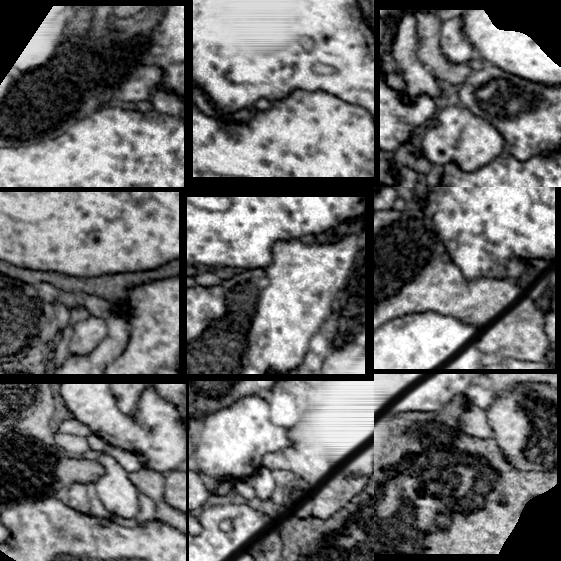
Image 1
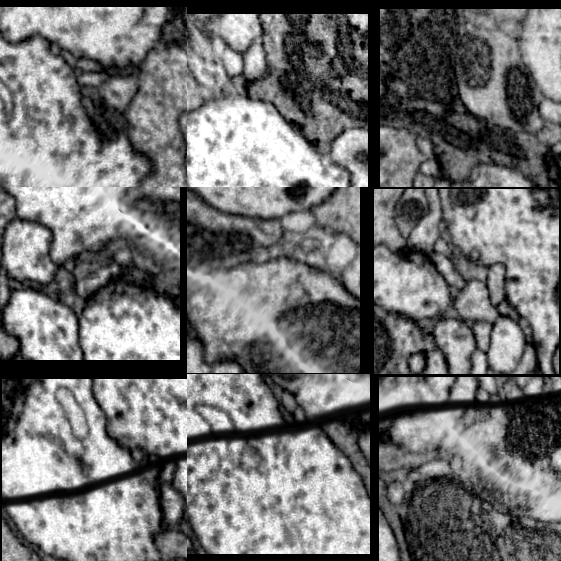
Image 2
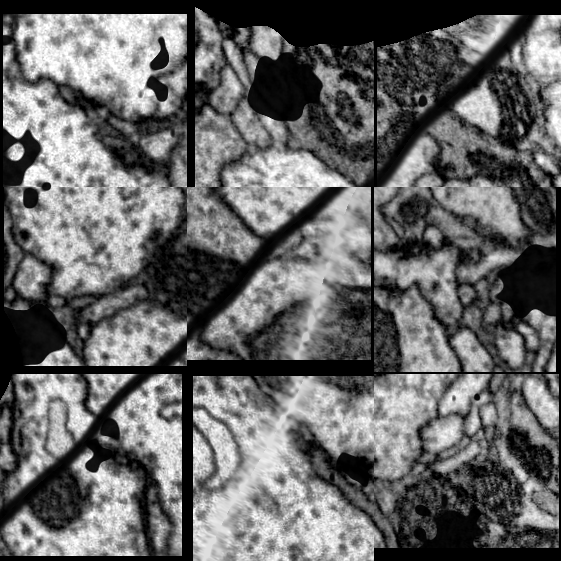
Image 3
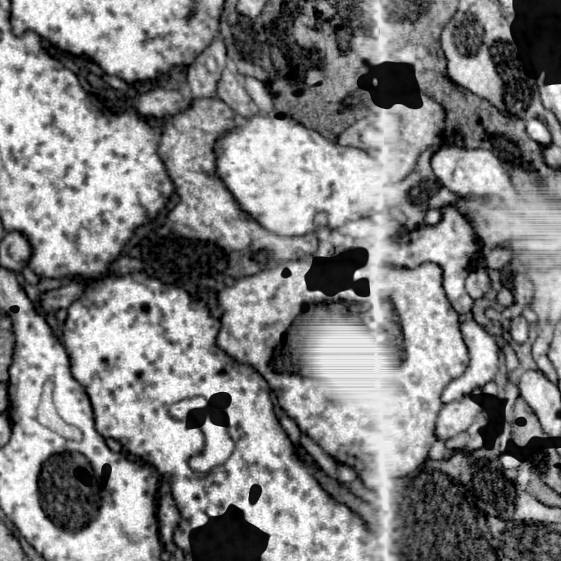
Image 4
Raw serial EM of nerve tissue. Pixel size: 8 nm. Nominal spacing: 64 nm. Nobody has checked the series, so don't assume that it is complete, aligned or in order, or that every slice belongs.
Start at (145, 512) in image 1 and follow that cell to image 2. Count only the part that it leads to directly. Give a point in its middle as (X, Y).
(473, 303)

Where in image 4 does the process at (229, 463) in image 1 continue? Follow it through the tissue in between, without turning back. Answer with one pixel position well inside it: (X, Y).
(453, 244)

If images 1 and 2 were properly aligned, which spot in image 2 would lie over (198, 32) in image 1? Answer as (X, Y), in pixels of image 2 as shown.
(112, 516)

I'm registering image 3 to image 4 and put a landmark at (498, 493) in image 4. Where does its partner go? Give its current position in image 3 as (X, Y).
(499, 501)

